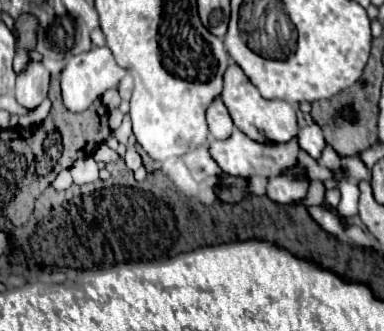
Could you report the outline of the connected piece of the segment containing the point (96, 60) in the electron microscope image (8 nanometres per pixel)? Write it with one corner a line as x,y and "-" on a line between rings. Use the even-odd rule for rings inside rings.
93,47
87,53
71,57
69,63
61,71
61,91
63,91
65,107
69,111
85,111
107,89
117,87
117,83
123,79
123,75
125,75
125,69
121,69
115,63
115,59
107,47

